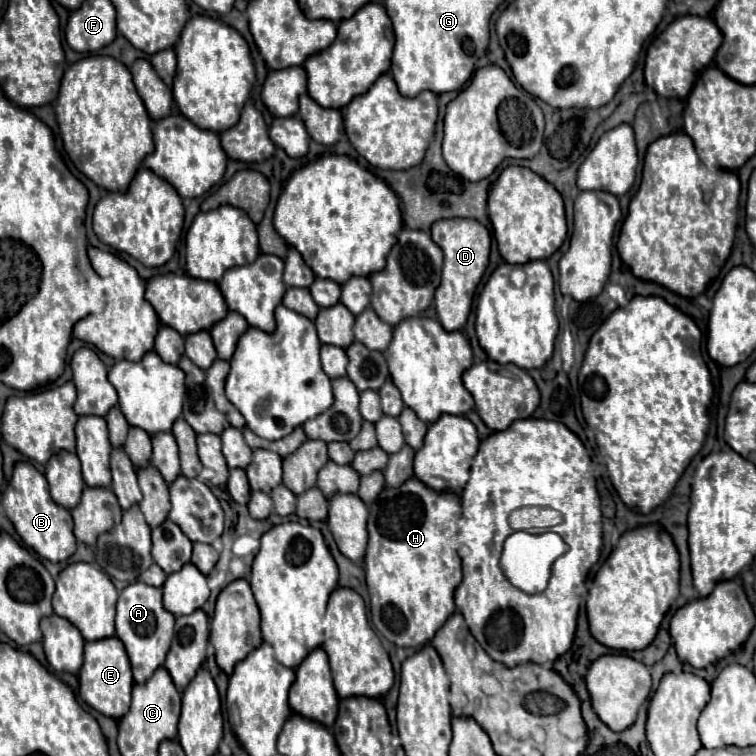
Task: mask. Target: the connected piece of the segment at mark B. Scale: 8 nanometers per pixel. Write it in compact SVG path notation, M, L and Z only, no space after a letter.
M19 462L15 466L13 478L3 492L1 502L3 502L7 518L15 526L15 532L19 534L19 538L25 542L25 546L35 550L41 558L45 558L49 562L63 562L75 552L77 540L73 536L73 522L69 524L71 516L63 506L53 502L53 498L49 496L49 486L47 486L45 476L41 472L37 472L33 468L33 464Z

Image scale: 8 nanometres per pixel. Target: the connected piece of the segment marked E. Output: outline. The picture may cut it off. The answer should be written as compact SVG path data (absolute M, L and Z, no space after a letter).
M115 636L105 640L95 640L85 644L85 660L79 672L79 696L83 702L87 702L93 710L101 712L103 716L119 720L131 704L131 688L133 688L133 676L131 676L131 664L125 652L125 646Z

